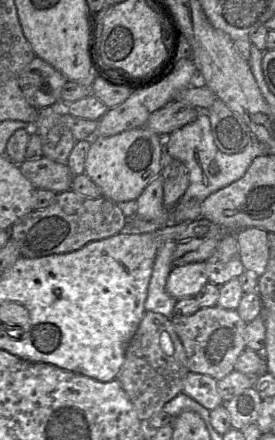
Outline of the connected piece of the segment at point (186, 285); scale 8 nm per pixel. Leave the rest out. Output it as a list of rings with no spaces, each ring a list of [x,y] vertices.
[[[206,262],[174,266],[167,279],[166,291],[176,300],[195,297],[208,282]]]

